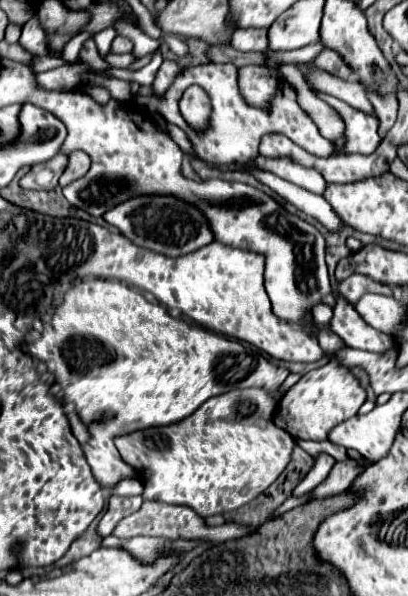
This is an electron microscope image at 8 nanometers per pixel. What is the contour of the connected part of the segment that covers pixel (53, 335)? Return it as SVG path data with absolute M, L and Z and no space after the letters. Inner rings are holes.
M104 279L80 281L76 287L72 287L56 307L52 321L44 323L42 337L32 343L22 343L22 351L46 363L48 371L52 371L56 381L62 385L64 401L76 405L80 419L90 431L90 441L82 449L88 457L94 477L102 487L108 489L112 489L124 477L136 477L132 467L122 461L114 445L116 437L130 435L138 429L172 425L192 415L194 409L198 409L210 397L234 389L262 387L274 395L276 403L280 403L284 397L280 385L290 375L288 369L276 367L266 357L262 357L256 347L244 347L240 341L228 339L200 325L188 325L182 319L174 319L162 305L146 301L138 291L132 291L120 281Z

